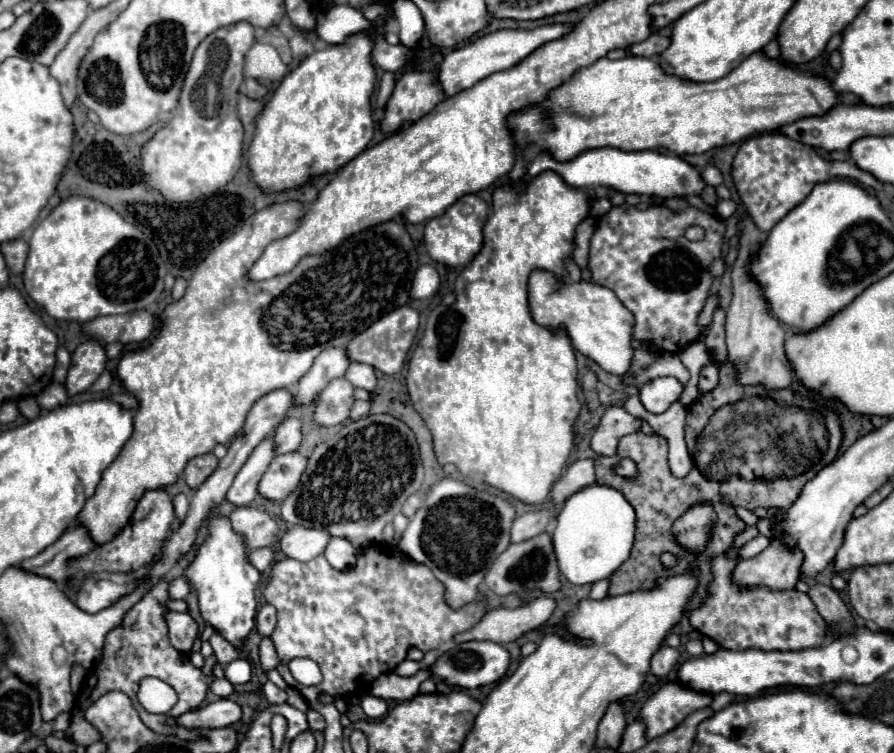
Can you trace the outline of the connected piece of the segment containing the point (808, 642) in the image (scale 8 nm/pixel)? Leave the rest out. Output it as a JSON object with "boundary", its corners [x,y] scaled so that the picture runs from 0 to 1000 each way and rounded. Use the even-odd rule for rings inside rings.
{"boundary":[[[828,738],[799,741],[796,760],[799,773],[794,778],[794,794],[781,810],[774,810],[772,829],[787,845],[803,853],[812,863],[899,863],[915,861],[924,853],[922,821],[913,813],[913,805],[904,789],[893,784],[861,784],[855,778],[828,781],[819,773],[819,760]]]}

